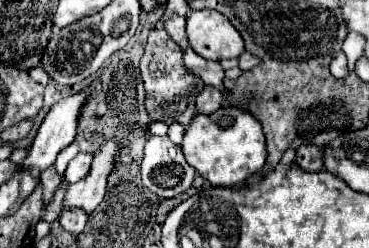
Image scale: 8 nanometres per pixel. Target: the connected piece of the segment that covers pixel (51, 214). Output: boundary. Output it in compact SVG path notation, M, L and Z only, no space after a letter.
M63 179L61 185L54 194L53 200L50 203L45 204L40 217L41 220L45 220L48 223L52 223L58 219L61 213L63 198L65 196L68 186L69 184L65 181L65 179Z

